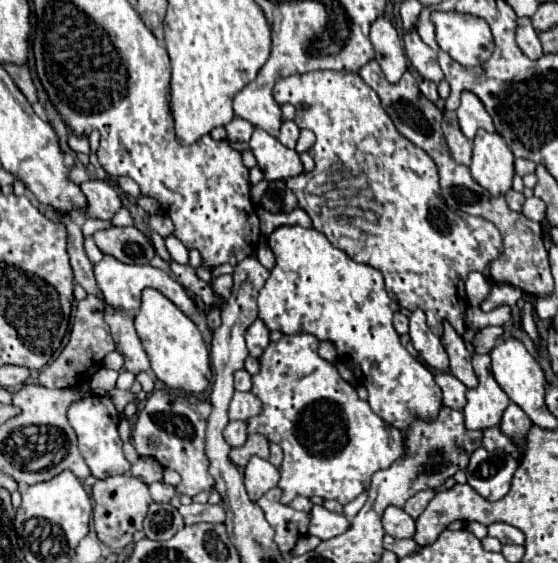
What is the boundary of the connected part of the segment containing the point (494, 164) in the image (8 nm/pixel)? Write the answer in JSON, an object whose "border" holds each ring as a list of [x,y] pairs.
{"border":[[[478,129],[474,137],[474,155],[470,171],[472,177],[494,197],[504,195],[512,187],[514,155],[498,133]]]}

